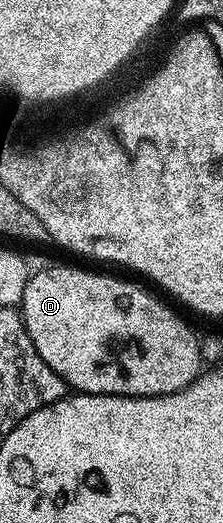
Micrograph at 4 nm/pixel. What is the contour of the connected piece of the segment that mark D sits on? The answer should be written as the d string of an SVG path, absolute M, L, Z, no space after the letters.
M46 267L43 271L35 270L24 286L20 310L28 337L32 337L32 345L36 345L36 353L40 353L46 364L65 381L67 388L75 392L84 395L171 395L184 389L193 379L203 374L204 362L199 336L194 336L193 329L172 308L165 307L156 296L149 295L144 288L137 287L126 279L117 279L114 275L101 275L98 271L85 271L82 267Z

